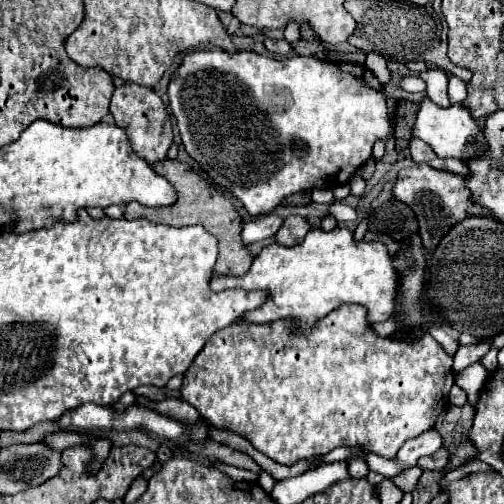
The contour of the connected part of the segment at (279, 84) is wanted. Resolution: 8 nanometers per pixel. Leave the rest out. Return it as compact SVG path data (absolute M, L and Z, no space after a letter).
M195 51L189 53L183 61L183 65L177 69L177 75L169 83L169 107L177 119L177 129L181 133L181 141L185 145L185 151L189 157L193 157L201 169L215 181L217 185L225 187L237 201L243 203L245 211L251 217L267 215L271 213L285 197L295 195L299 191L309 189L331 189L335 185L347 183L357 167L361 167L371 157L371 147L375 139L385 139L387 131L383 127L383 87L377 83L371 71L359 65L351 63L323 63L315 57L267 57L253 51L239 51L239 53L227 53L227 51Z

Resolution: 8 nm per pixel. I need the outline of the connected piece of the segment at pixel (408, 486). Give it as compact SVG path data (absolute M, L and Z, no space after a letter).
M411 467L411 469L403 469L399 471L397 477L393 477L393 483L401 489L401 491L413 491L415 483L419 481L421 477L421 471L417 467Z

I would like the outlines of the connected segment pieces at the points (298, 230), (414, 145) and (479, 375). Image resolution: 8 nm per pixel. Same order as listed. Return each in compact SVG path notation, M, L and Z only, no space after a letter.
M299 215L285 217L285 219L283 219L283 225L281 225L279 231L275 233L275 243L287 245L287 247L297 245L297 243L303 241L303 237L307 235L309 229L311 229L311 227L309 227L309 223L307 223L303 217L299 217Z
M411 139L409 143L409 153L411 153L411 161L413 163L429 163L431 159L435 159L435 151L431 151L431 145L419 141L419 139Z
M473 363L473 365L469 365L469 367L461 373L461 377L457 377L457 381L455 381L461 389L465 389L465 393L467 393L467 403L469 403L471 407L475 407L475 405L479 403L481 389L483 389L483 385L485 385L485 377L487 377L485 367L483 367L481 363Z

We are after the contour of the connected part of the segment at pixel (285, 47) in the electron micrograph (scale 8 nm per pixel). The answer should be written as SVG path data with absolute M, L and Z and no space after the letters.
M265 39L265 49L269 53L273 53L273 55L287 55L287 53L291 53L291 47L289 47L289 43L285 39L281 39L281 41Z

